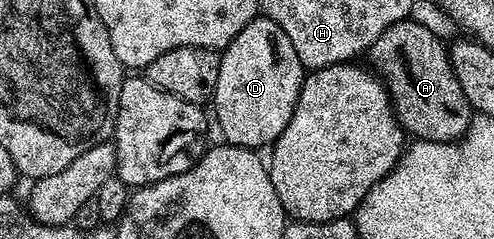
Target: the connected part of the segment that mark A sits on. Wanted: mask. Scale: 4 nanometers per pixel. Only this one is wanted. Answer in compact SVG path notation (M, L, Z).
M406 20L397 22L375 40L367 51L368 65L379 75L393 99L393 110L406 135L423 142L456 142L465 137L469 121L475 116L467 96L463 96L463 88L459 88L459 80L453 74L453 65L449 62L446 43L436 38L423 24Z

